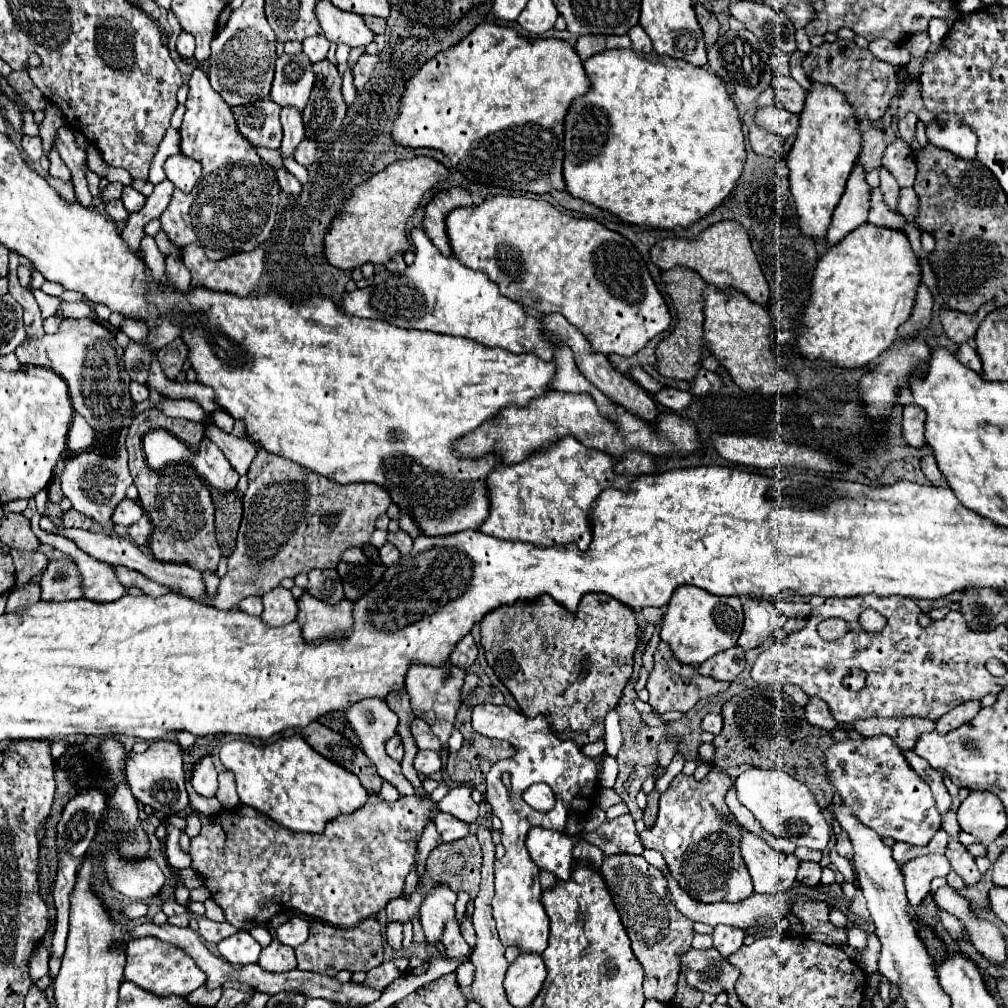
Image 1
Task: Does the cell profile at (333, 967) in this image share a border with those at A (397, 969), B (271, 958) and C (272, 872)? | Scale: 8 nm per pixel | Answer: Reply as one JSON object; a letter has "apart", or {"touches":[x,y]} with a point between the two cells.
{"A":{"touches":[375,966]},"B":{"touches":[295,957]},"C":{"touches":[339,926]}}

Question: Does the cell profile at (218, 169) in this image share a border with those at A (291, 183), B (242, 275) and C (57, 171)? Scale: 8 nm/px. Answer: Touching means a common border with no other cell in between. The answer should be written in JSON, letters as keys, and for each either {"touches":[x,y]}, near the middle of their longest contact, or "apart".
{"A":{"touches":[276,178]},"B":{"touches":[220,259]},"C":"apart"}

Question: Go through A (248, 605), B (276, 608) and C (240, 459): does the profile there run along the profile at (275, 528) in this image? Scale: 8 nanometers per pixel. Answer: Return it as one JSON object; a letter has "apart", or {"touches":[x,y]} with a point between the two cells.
{"A":{"touches":[248,596]},"B":{"touches":[270,590]},"C":{"touches":[252,460]}}

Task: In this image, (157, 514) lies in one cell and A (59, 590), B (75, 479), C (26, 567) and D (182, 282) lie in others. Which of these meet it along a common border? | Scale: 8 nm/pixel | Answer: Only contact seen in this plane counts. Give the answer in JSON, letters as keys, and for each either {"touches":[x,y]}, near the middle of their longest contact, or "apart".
{"A":"apart","B":{"touches":[128,467]},"C":"apart","D":"apart"}

